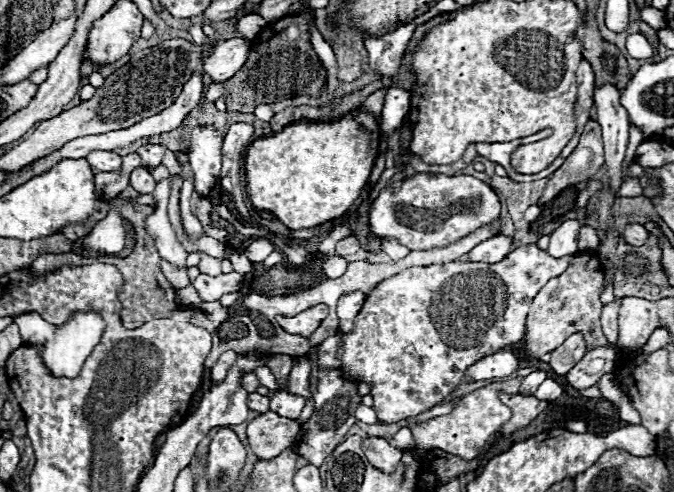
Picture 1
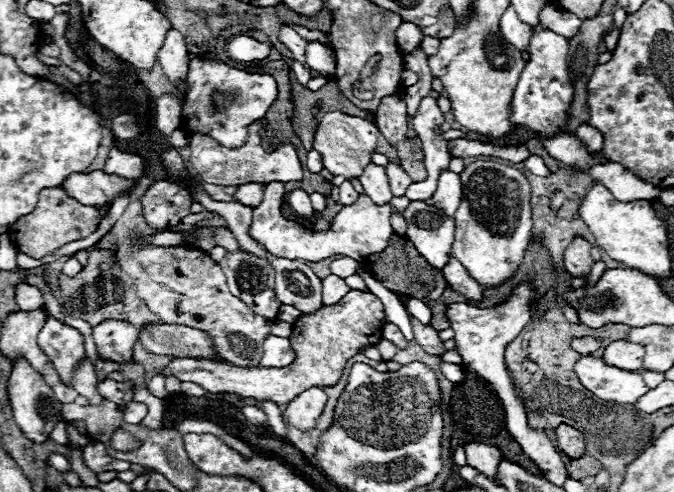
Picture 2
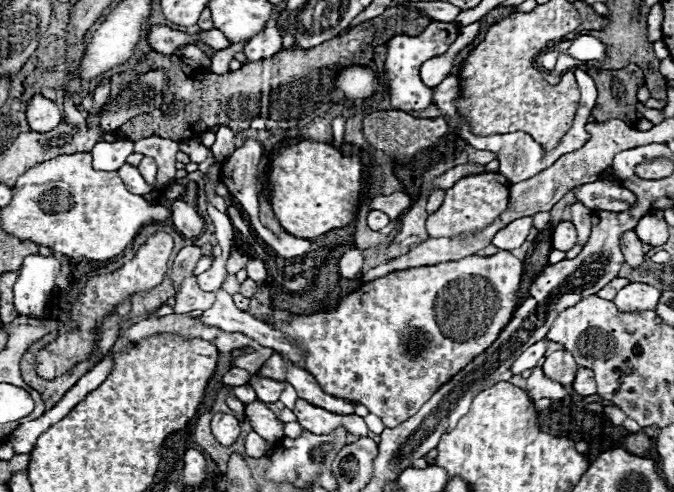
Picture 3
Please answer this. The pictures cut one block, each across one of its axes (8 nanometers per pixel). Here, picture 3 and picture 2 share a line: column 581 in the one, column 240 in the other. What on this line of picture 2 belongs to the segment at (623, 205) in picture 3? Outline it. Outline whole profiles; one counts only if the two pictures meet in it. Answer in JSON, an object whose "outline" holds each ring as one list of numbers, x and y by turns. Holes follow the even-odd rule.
{"outline":[[250,182,250,184,244,184,236,190,234,198,236,202,244,204,244,206,252,206,256,208,260,202,262,202,262,196,264,196,264,186,258,184,258,182]]}

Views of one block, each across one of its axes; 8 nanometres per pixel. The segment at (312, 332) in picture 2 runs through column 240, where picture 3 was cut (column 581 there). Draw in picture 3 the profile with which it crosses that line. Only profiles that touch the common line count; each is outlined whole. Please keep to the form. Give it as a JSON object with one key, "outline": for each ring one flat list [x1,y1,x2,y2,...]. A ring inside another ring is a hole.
{"outline":[[580,368,574,380,574,390,580,396,592,396,596,394,596,382,594,382,594,372,588,368]]}

